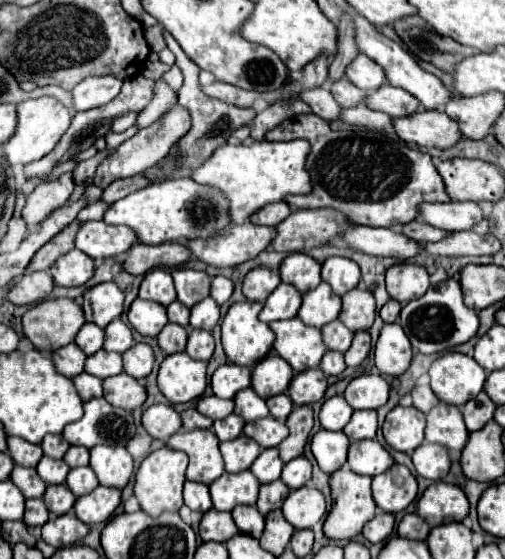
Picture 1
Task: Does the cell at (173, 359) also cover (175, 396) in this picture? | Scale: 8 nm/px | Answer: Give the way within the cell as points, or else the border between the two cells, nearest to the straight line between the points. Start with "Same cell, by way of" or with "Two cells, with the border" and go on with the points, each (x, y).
Same cell, by way of (173, 369), (175, 382)

